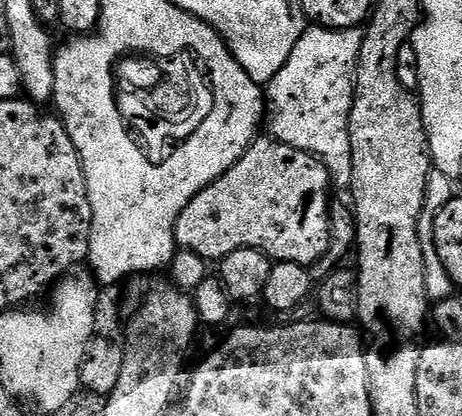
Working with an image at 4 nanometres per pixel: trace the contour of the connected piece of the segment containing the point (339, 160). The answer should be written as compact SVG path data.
M305 26L286 65L282 65L282 69L278 69L278 73L266 85L266 127L272 130L271 138L277 143L285 143L294 149L302 149L302 153L316 156L327 169L331 182L344 189L351 188L354 177L348 118L356 92L356 62L363 40L360 27L335 31L329 27Z

